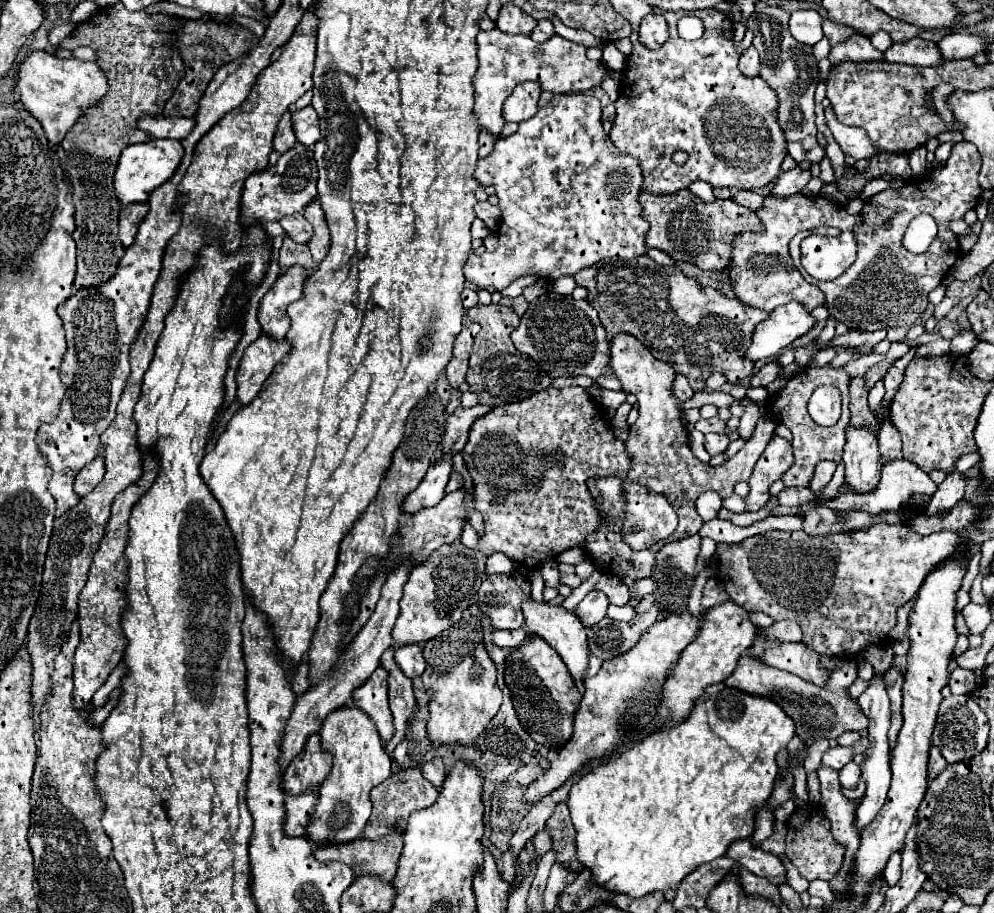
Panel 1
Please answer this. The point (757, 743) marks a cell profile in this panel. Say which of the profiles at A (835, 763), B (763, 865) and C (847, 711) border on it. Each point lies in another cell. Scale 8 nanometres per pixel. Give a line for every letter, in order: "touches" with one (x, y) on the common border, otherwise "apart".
A: apart
B: touches (734, 841)
C: touches (771, 699)

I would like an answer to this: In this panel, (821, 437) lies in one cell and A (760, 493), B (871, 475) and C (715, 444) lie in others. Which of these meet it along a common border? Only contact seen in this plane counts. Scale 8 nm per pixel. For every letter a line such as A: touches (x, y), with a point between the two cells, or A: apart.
A: touches (793, 459)
B: touches (844, 442)
C: apart

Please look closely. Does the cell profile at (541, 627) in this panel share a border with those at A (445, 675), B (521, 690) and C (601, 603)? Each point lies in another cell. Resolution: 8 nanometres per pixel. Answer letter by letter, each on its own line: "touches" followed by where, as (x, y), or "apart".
A: apart
B: touches (558, 654)
C: touches (580, 619)

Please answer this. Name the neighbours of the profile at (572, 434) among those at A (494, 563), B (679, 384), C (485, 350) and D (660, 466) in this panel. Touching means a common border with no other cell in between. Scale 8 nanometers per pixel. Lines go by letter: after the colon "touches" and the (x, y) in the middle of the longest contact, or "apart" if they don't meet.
A: touches (506, 556)
B: apart
C: touches (524, 397)
D: touches (628, 456)

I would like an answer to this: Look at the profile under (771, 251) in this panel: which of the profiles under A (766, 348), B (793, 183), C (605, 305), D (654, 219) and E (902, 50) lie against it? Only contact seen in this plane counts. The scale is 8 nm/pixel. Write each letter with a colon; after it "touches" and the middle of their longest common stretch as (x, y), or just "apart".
A: touches (790, 301)
B: touches (784, 198)
C: touches (750, 305)
D: touches (744, 231)
E: apart

